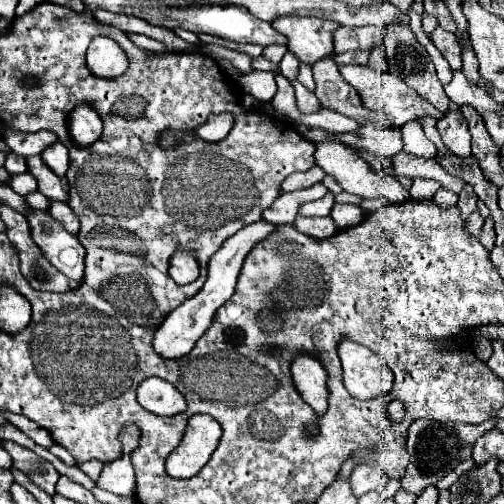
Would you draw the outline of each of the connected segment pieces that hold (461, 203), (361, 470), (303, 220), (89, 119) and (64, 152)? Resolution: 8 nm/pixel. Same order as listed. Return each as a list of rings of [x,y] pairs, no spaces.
[[[462,189],[460,199],[458,199],[458,207],[460,207],[462,219],[466,219],[470,213],[476,211],[476,201],[478,201],[478,197],[474,193],[470,193],[468,189]]]
[[[374,463],[358,465],[350,475],[350,485],[352,485],[352,491],[356,493],[356,497],[364,495],[366,491],[382,487],[384,483],[386,483],[386,473]]]
[[[296,217],[294,225],[300,233],[314,239],[328,239],[338,231],[336,223],[330,217]]]
[[[82,103],[70,113],[70,135],[76,145],[88,147],[100,139],[100,133],[102,133],[102,119],[98,117],[94,107]]]
[[[60,141],[52,143],[50,147],[46,147],[46,149],[40,153],[40,157],[42,157],[42,161],[44,161],[58,177],[64,177],[64,173],[66,173],[66,169],[68,169],[68,149],[66,149]]]

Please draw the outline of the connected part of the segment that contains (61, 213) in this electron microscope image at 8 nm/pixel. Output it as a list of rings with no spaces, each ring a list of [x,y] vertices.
[[[52,199],[48,213],[50,213],[52,217],[56,217],[56,219],[66,227],[66,231],[70,231],[72,235],[78,233],[80,223],[78,223],[78,217],[74,215],[74,211],[68,207],[68,203],[64,203],[64,201],[54,201],[54,199]]]

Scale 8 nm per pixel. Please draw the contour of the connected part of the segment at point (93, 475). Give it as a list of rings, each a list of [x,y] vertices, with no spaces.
[[[88,461],[88,463],[82,463],[80,465],[80,469],[92,479],[92,481],[96,481],[98,477],[100,477],[100,471],[102,471],[102,463],[100,461]]]

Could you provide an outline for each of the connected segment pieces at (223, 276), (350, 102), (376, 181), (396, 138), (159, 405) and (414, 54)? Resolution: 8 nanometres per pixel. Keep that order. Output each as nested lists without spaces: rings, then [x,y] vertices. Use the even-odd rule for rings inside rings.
[[[264,219],[246,225],[244,229],[240,229],[236,235],[232,235],[230,239],[224,241],[224,245],[220,247],[220,251],[210,259],[208,263],[208,277],[204,287],[190,299],[186,299],[180,307],[176,307],[158,327],[156,337],[154,337],[154,351],[162,357],[184,357],[186,353],[192,351],[192,347],[196,345],[196,341],[206,333],[206,329],[210,327],[216,311],[234,295],[234,287],[236,287],[236,279],[240,273],[240,267],[244,263],[244,257],[250,253],[250,249],[254,245],[258,245],[258,241],[262,241],[266,235],[270,235],[276,229],[274,223],[268,223]]]
[[[324,57],[322,61],[314,63],[312,73],[316,81],[316,97],[322,105],[338,113],[344,113],[346,117],[352,117],[352,119],[366,119],[372,115],[368,109],[362,107],[356,91],[352,93],[352,97],[348,97],[352,87],[338,73],[332,57]]]
[[[326,143],[316,147],[316,165],[320,165],[328,175],[332,175],[340,187],[348,193],[360,195],[362,199],[374,199],[374,197],[386,197],[392,203],[402,203],[410,198],[409,190],[405,189],[392,175],[388,173],[374,173],[356,153],[352,153],[342,143]]]
[[[372,121],[360,123],[358,131],[340,134],[336,139],[356,145],[358,149],[374,153],[378,157],[392,157],[402,151],[402,131],[398,127],[382,127]]]
[[[150,377],[138,387],[138,403],[156,415],[178,415],[186,411],[184,395],[158,377]]]
[[[394,23],[386,27],[386,37],[384,37],[384,45],[386,45],[386,55],[388,55],[388,65],[390,65],[390,73],[396,77],[402,77],[402,81],[406,81],[406,85],[410,85],[420,97],[424,97],[426,101],[430,101],[438,111],[446,113],[448,111],[448,103],[450,99],[444,93],[442,83],[436,77],[436,69],[434,63],[430,59],[430,55],[426,53],[426,49],[416,41],[414,33],[410,31],[410,27]]]

